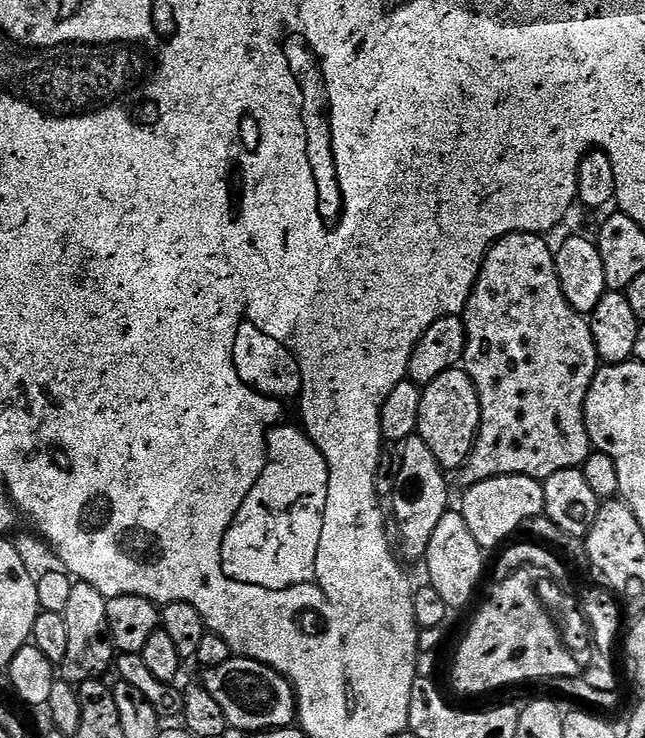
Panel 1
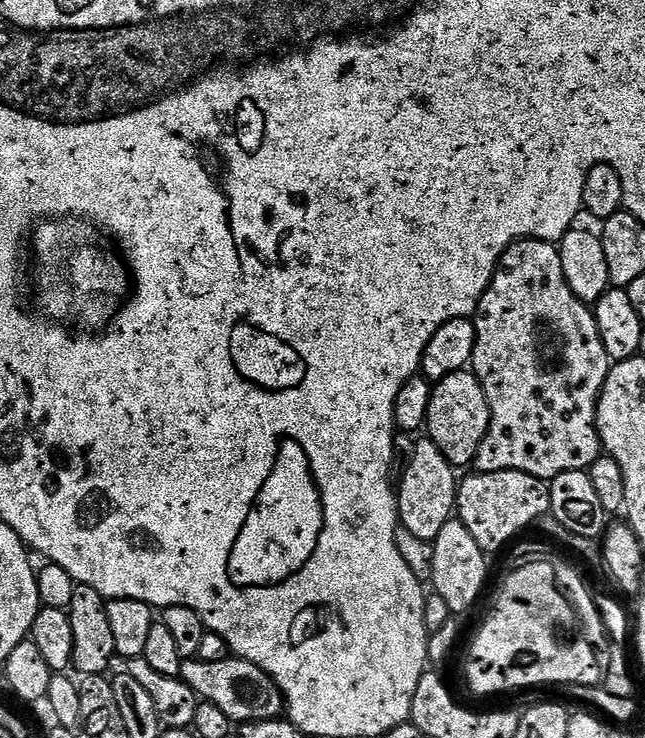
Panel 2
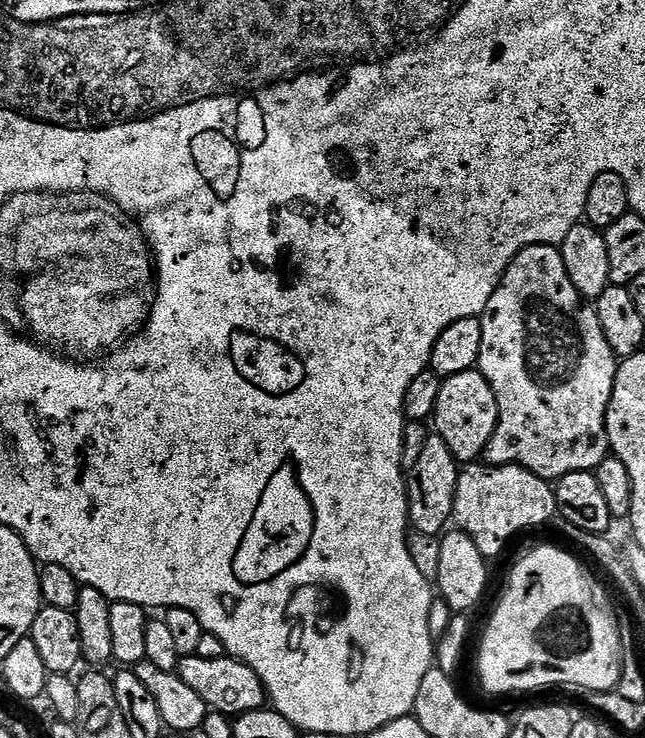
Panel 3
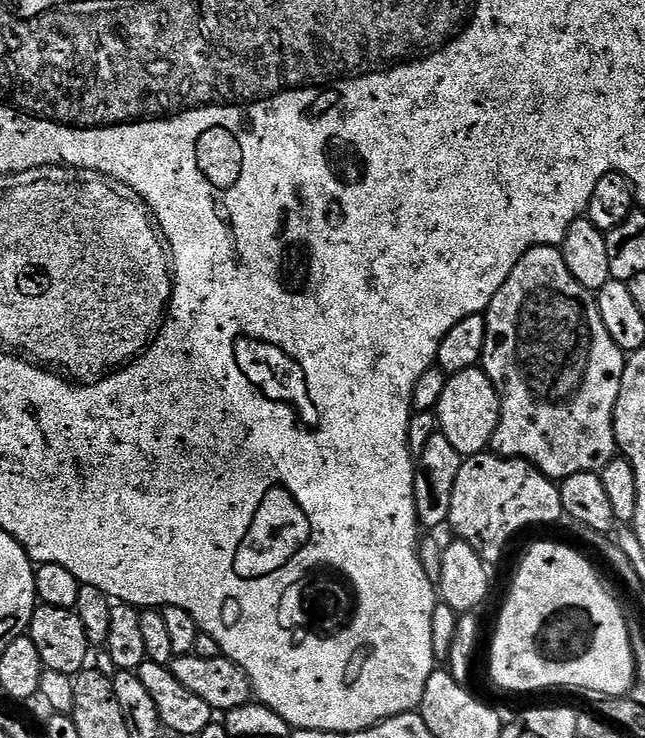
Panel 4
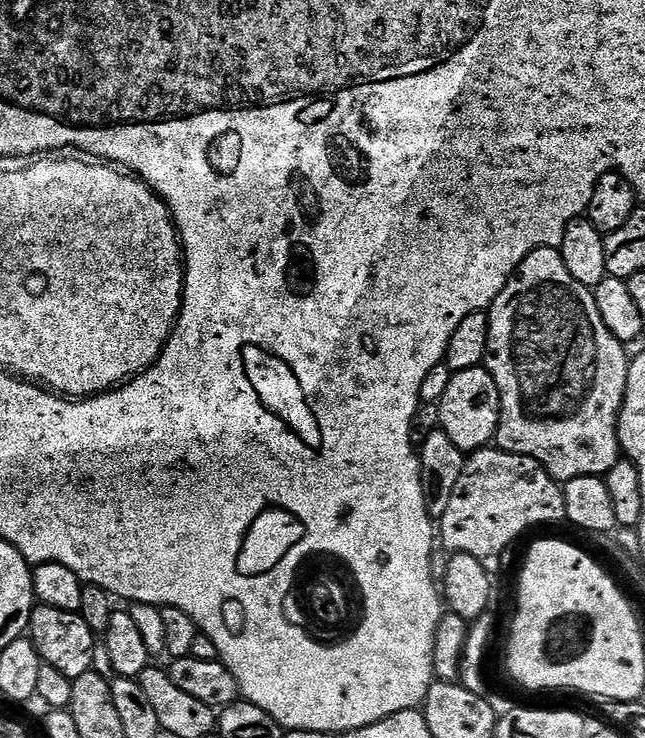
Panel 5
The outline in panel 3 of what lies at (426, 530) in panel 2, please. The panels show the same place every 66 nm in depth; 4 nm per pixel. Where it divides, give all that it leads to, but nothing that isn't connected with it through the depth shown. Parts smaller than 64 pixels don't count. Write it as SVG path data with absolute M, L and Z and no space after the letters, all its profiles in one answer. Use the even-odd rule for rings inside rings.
M429 435L430 438L420 448L416 461L411 461L406 472L408 486L408 515L411 527L416 528L424 536L439 537L449 527L452 520L452 507L456 483L460 477L458 461L450 454L446 442L438 435Z

